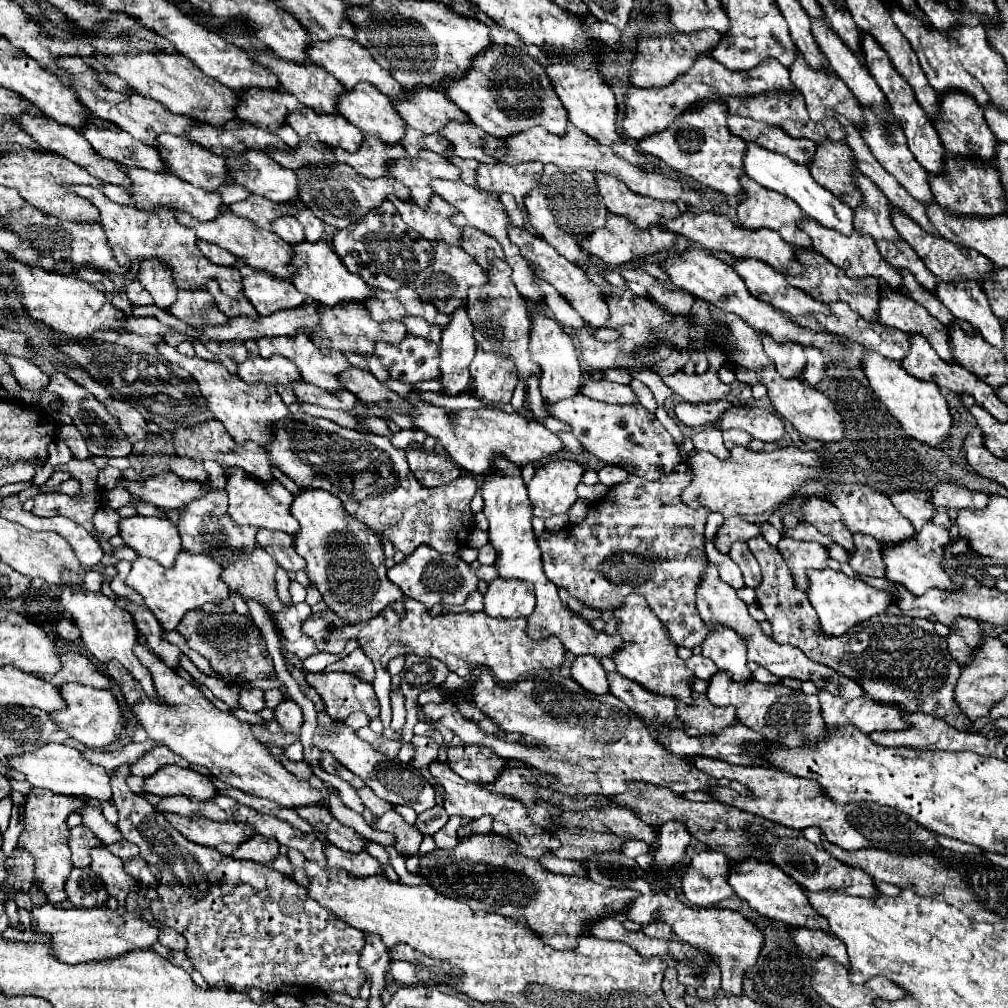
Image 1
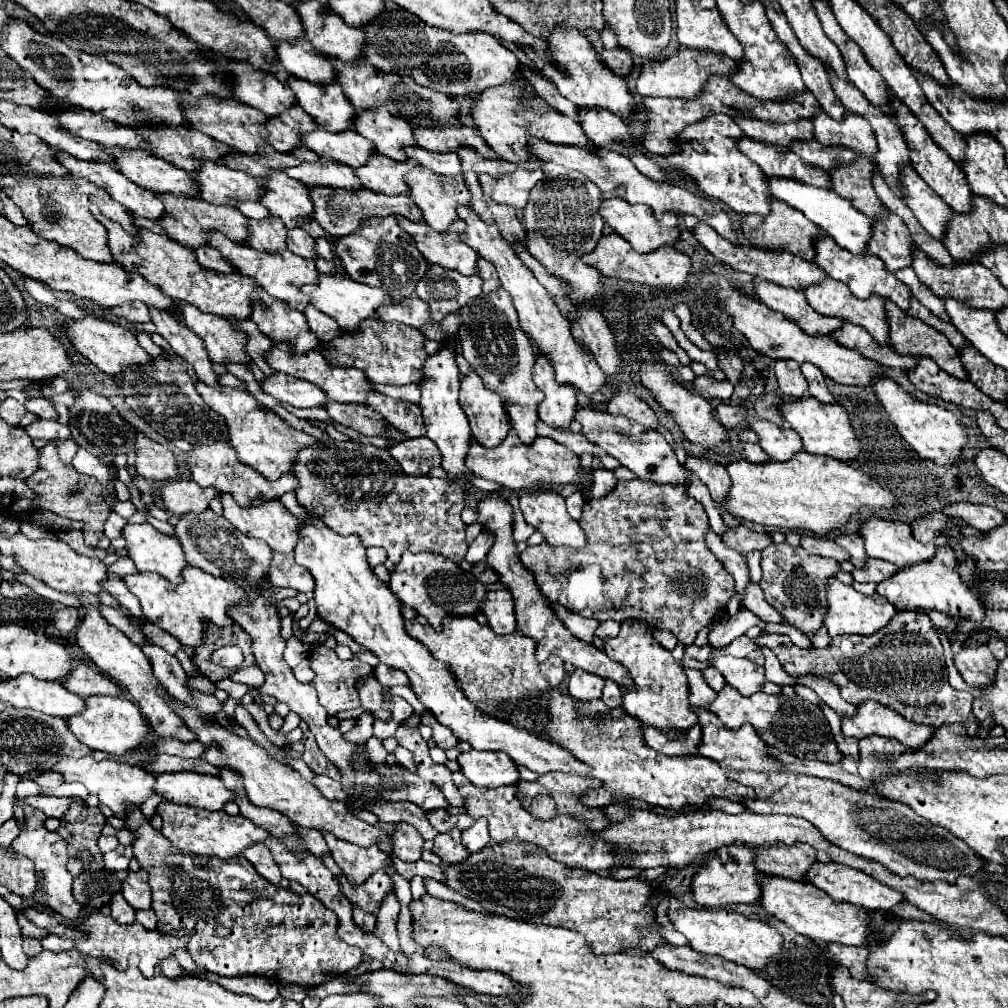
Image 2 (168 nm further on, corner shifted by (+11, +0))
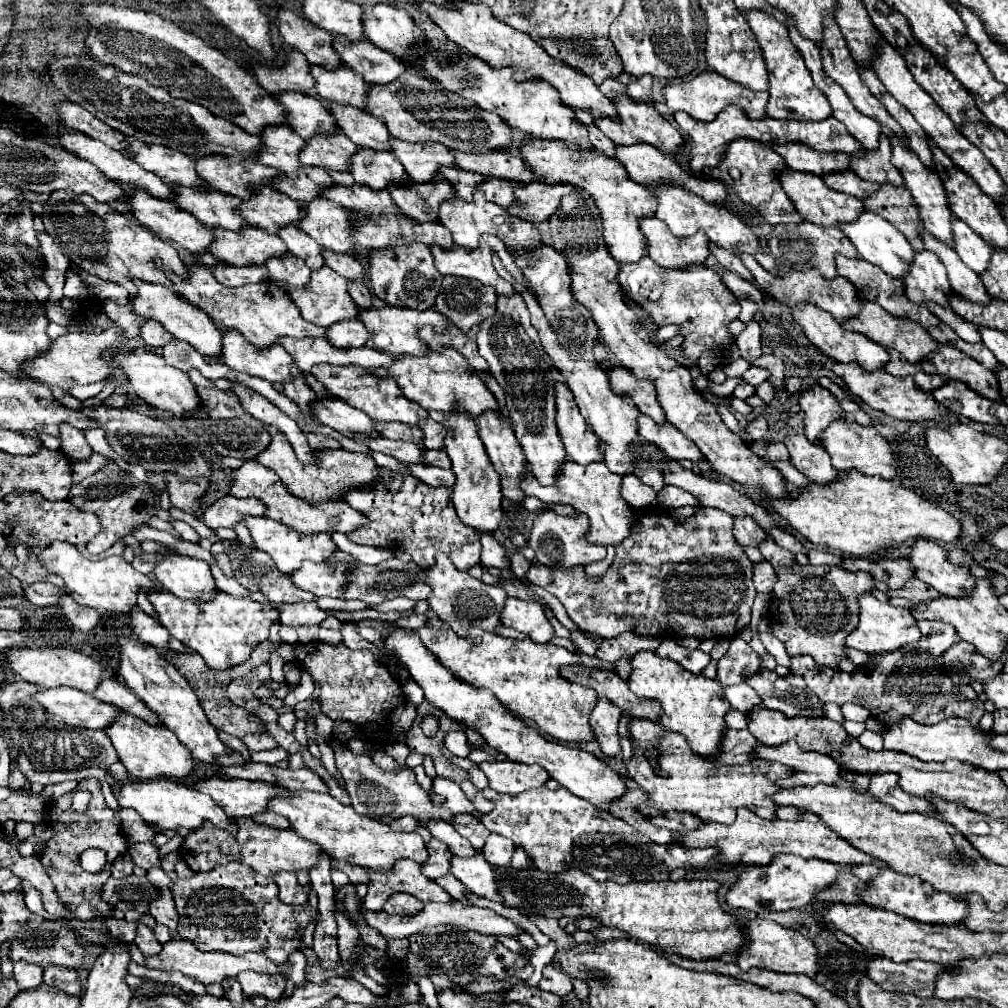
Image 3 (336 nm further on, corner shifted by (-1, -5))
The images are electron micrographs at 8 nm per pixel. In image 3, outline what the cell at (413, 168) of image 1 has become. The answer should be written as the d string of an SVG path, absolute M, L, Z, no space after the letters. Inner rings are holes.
M480 189L474 191L474 201L470 201L470 203L468 203L468 201L462 201L462 199L456 199L456 197L444 201L444 203L440 205L438 219L440 219L440 223L452 233L454 243L460 245L460 247L468 247L468 249L478 247L478 239L480 239L482 233L494 233L494 235L500 237L510 249L518 251L520 255L524 255L524 253L526 253L528 249L532 249L532 247L536 247L538 243L542 243L542 237L540 237L538 229L536 229L532 223L528 223L528 221L524 221L524 219L520 219L520 217L508 215L506 209L502 209L502 207L490 203L490 201L484 197L484 191L480 191Z

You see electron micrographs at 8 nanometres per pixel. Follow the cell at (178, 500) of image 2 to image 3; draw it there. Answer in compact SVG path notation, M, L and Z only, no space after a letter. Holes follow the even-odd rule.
M224 495L218 497L210 507L206 507L204 513L198 515L198 519L210 529L218 529L218 527L234 527L246 515L264 515L262 503L258 503L258 499L254 497L240 499Z

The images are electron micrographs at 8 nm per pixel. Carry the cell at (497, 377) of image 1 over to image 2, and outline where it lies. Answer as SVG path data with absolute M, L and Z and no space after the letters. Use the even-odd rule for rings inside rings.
M474 370L460 382L460 406L464 408L474 440L486 448L498 446L508 430L510 420L496 392L488 390Z

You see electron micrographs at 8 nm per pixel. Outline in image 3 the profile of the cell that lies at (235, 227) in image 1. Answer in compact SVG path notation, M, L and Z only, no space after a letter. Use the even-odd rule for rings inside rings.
M320 267L320 269L316 269L316 271L312 271L312 275L310 275L310 281L308 281L308 285L306 287L288 287L286 289L286 293L290 295L290 299L298 305L298 309L300 309L300 315L306 319L306 321L310 321L310 323L314 323L314 325L318 325L318 327L328 327L328 325L332 325L332 323L336 323L336 321L344 321L344 319L354 319L356 315L358 315L358 307L356 307L356 303L352 301L352 297L348 295L348 291L346 291L346 279L344 277L340 277L338 273L334 273L330 267Z

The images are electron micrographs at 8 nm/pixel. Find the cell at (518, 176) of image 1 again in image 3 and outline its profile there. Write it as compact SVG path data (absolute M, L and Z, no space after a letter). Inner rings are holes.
M532 181L524 187L516 187L516 203L508 207L508 213L514 217L522 217L526 221L544 221L556 213L560 199L570 195L574 187L570 183L542 183Z

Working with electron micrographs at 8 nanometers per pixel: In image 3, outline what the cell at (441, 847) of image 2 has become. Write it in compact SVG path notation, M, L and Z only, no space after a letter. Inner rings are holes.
M476 849L472 857L452 857L450 871L456 875L460 883L464 883L474 895L498 901L498 887L496 887L496 873L492 865L484 859L482 851Z

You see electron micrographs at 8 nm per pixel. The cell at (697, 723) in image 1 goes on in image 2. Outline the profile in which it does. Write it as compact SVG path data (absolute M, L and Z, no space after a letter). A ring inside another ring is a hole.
M700 710L700 726L702 726L702 742L698 746L700 756L716 760L722 768L752 770L752 772L766 772L766 774L784 770L784 766L774 756L768 756L766 742L758 736L758 732L750 724L746 724L738 730L732 730L726 724L722 724L722 720L718 720L716 714L712 714L708 710Z

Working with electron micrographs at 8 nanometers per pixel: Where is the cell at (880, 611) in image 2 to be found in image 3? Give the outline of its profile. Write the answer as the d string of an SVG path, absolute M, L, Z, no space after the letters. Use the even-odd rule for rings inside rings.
M870 593L860 595L858 605L860 605L860 621L858 621L858 627L846 637L848 647L854 647L864 653L884 653L884 651L900 649L906 643L914 643L920 639L920 629L908 609L894 607L890 603L880 603Z

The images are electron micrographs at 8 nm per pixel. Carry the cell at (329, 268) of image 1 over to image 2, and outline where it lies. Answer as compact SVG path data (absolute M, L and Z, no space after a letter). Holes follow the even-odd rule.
M320 274L320 282L302 286L302 292L312 298L312 304L318 310L332 316L344 332L356 332L360 328L360 322L364 322L364 320L378 320L378 306L394 302L394 298L388 298L388 294L384 290L354 282L352 278L342 276L342 274L336 274L336 276Z

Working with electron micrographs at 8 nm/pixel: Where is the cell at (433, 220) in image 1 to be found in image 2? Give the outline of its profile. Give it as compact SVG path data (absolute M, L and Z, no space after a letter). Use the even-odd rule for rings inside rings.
M396 218L400 228L406 230L414 242L416 248L422 252L422 256L436 266L442 266L446 270L458 270L464 276L472 276L478 272L476 260L478 252L472 250L468 244L462 242L464 222L456 222L446 234L438 234L436 230L430 230L430 226L422 222L412 222L408 218Z

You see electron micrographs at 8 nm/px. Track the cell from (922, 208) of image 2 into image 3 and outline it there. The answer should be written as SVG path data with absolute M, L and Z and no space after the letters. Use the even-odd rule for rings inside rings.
M952 219L952 233L954 233L954 251L962 257L962 261L976 273L982 273L988 267L992 245L980 239L962 219Z

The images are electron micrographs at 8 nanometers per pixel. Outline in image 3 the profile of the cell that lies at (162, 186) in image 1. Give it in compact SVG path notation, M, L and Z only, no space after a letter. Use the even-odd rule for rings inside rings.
M246 225L240 231L226 231L222 227L214 227L212 231L214 241L208 251L230 265L264 265L266 259L288 251L278 235L254 225Z

